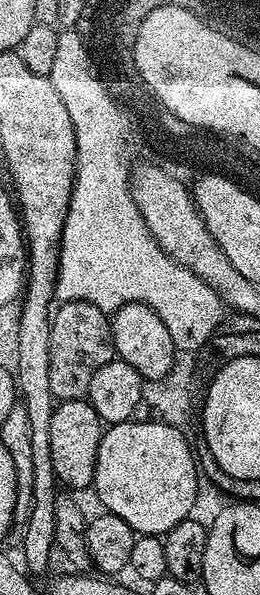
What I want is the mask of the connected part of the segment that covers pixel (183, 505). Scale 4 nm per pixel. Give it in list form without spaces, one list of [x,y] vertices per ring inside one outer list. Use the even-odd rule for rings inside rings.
[[[144,420],[114,422],[102,433],[92,489],[108,513],[127,520],[134,535],[164,536],[194,513],[199,467],[190,439],[167,423]]]

